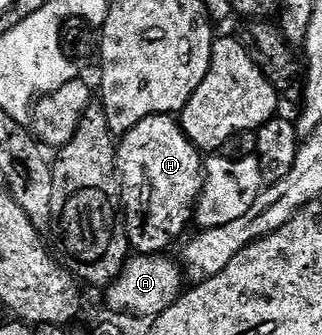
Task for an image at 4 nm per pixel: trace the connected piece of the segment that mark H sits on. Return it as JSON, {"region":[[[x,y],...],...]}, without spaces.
{"region":[[[156,114],[139,120],[120,139],[117,148],[117,178],[119,179],[119,206],[123,211],[125,234],[129,245],[138,255],[157,256],[165,250],[194,221],[197,198],[203,181],[203,154],[193,141],[181,131],[181,123],[168,114]]]}

